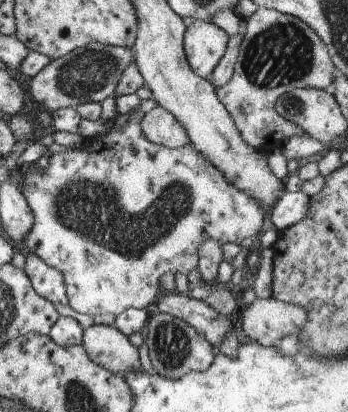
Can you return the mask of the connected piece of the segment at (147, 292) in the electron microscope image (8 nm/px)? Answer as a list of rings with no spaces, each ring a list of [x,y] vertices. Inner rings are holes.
[[[129,111],[127,114],[126,123],[122,129],[109,129],[104,135],[87,139],[81,149],[68,149],[68,151],[60,151],[48,156],[48,165],[42,168],[42,171],[28,171],[26,168],[19,174],[19,186],[26,199],[30,211],[32,211],[32,227],[26,233],[22,245],[29,252],[37,255],[48,267],[56,269],[62,273],[64,278],[65,295],[67,297],[70,309],[74,311],[92,316],[96,314],[108,314],[116,317],[126,309],[134,308],[137,310],[147,311],[153,308],[153,304],[164,293],[162,287],[159,286],[159,278],[165,273],[182,273],[188,275],[190,271],[197,269],[198,245],[204,239],[214,239],[218,245],[224,243],[239,244],[246,237],[258,236],[264,223],[264,209],[246,193],[240,193],[236,187],[232,187],[224,175],[212,167],[212,163],[208,163],[200,153],[196,153],[190,146],[182,147],[179,150],[165,148],[155,143],[150,143],[140,131],[140,119],[143,113],[140,111]]]

